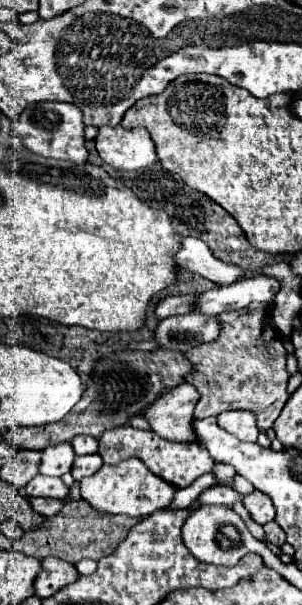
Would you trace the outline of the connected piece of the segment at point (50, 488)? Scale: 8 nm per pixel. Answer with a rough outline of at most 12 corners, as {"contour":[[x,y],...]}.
{"contour":[[36,475],[24,487],[28,497],[66,499],[60,477]]}

